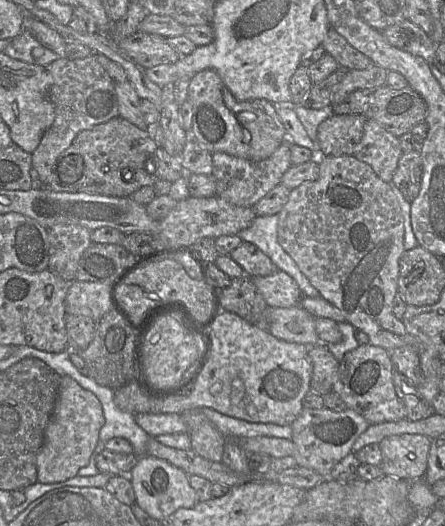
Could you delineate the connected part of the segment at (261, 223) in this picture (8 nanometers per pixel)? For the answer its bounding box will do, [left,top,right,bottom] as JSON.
[237,214,320,297]

